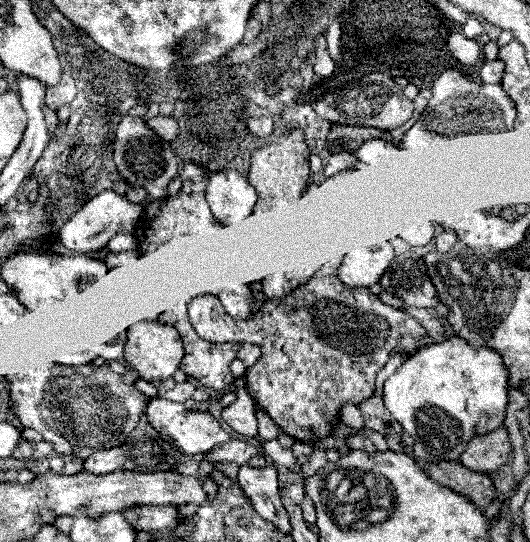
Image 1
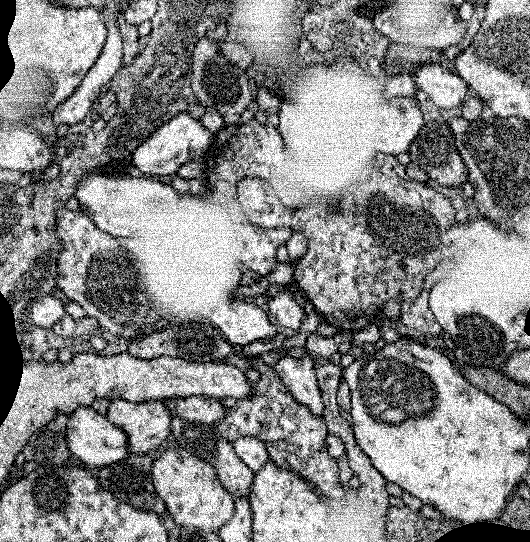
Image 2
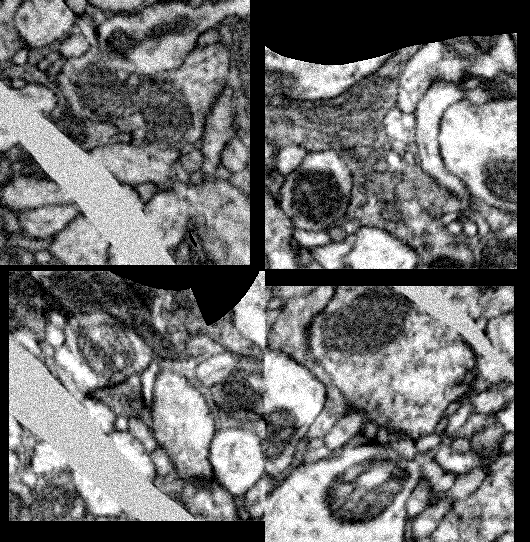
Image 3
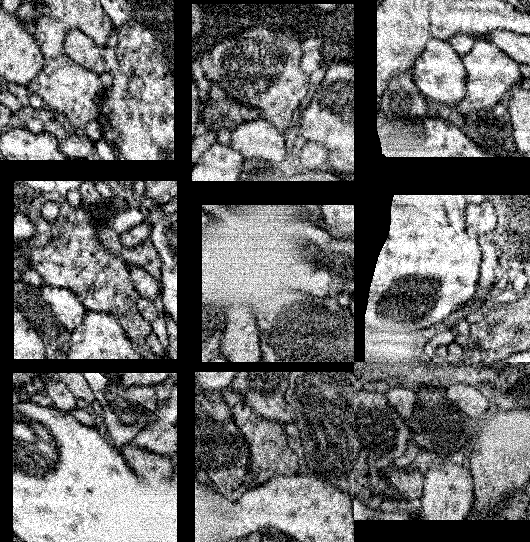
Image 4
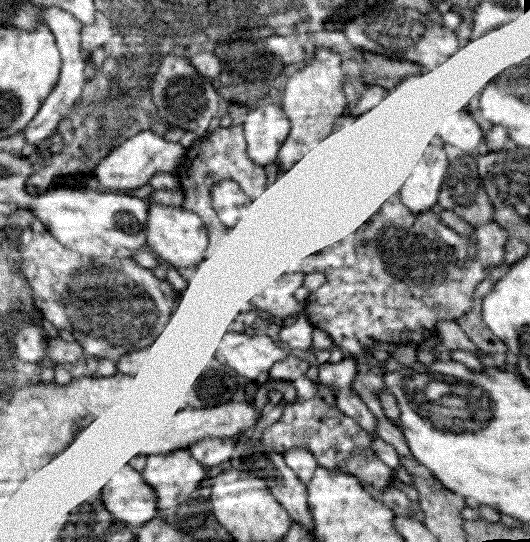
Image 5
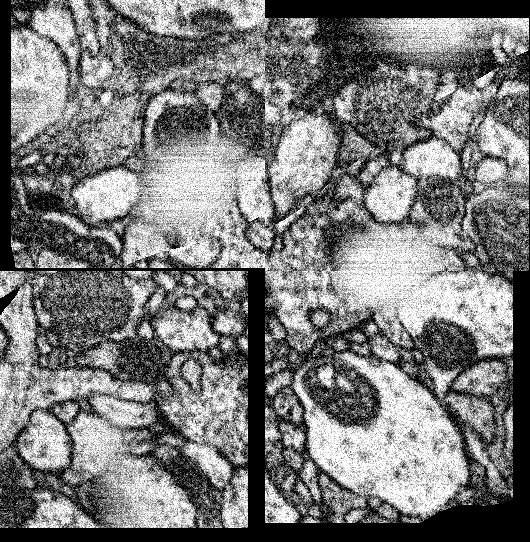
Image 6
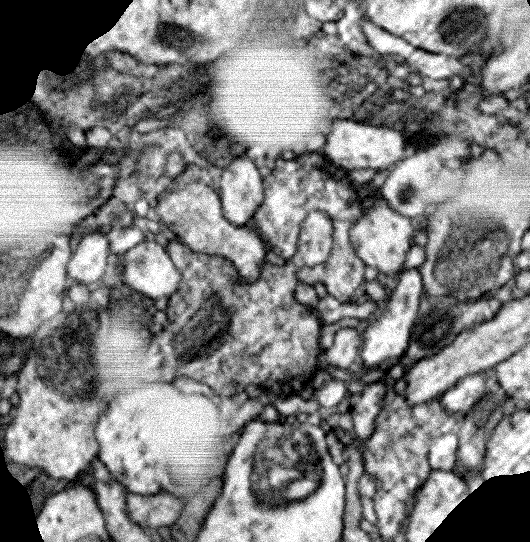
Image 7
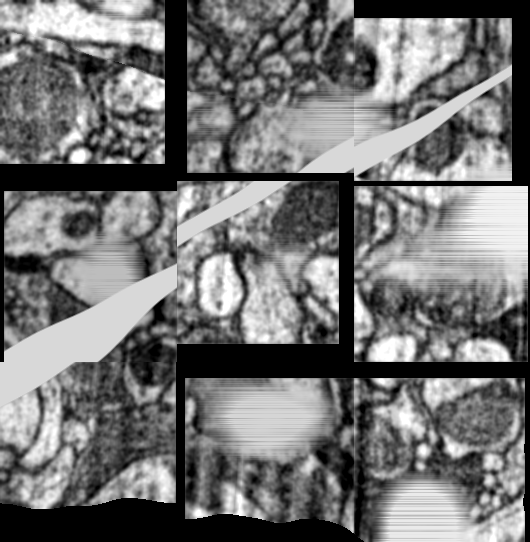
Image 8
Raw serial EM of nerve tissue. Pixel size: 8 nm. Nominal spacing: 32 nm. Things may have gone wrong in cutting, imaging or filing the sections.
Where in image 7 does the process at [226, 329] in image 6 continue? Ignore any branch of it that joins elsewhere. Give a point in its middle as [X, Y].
[343, 352]

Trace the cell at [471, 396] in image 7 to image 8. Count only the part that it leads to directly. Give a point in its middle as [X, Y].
[129, 1]

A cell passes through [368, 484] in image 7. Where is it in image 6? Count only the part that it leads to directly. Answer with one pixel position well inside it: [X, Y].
[293, 460]

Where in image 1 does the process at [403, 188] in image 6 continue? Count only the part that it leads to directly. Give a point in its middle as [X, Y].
[364, 261]

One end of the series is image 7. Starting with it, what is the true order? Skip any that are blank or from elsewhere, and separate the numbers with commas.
7, 2, 1, 5, 8, 3, 4, 6

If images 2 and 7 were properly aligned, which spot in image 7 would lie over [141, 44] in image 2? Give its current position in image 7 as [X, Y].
[342, 41]

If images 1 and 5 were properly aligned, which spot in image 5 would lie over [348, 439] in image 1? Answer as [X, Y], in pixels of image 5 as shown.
[443, 349]

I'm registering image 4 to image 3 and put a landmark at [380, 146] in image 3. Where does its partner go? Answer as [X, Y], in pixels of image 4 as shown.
[499, 238]

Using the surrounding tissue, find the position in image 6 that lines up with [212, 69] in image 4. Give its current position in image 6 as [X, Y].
[345, 111]

